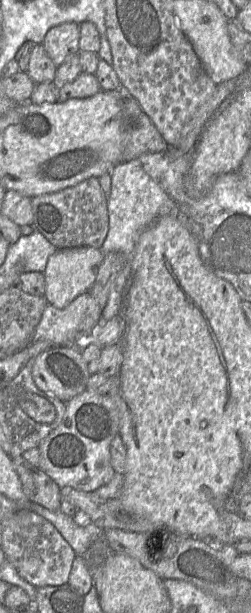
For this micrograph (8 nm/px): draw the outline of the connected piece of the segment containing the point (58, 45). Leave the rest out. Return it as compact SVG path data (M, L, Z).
M63 23L48 30L42 42L48 56L58 67L69 56L79 53L80 25Z

